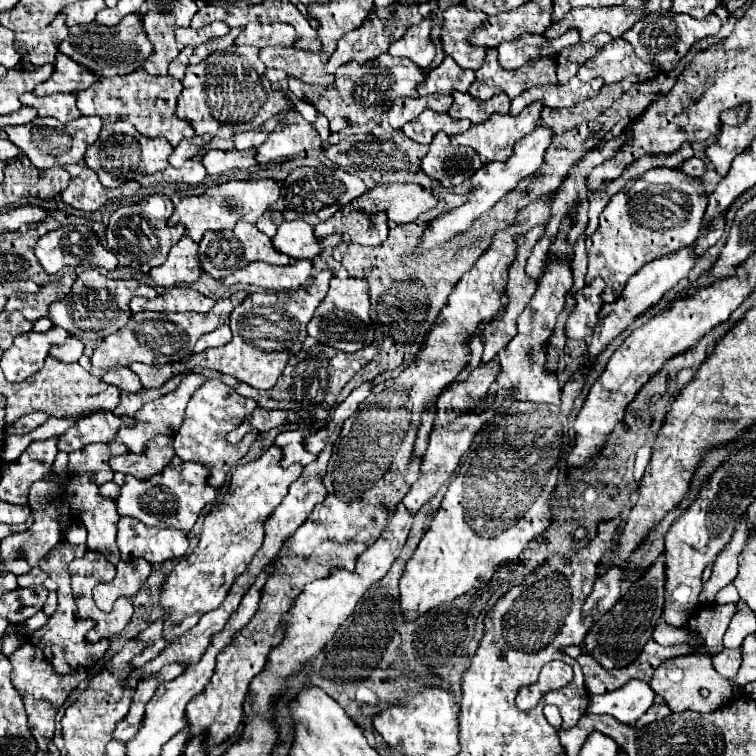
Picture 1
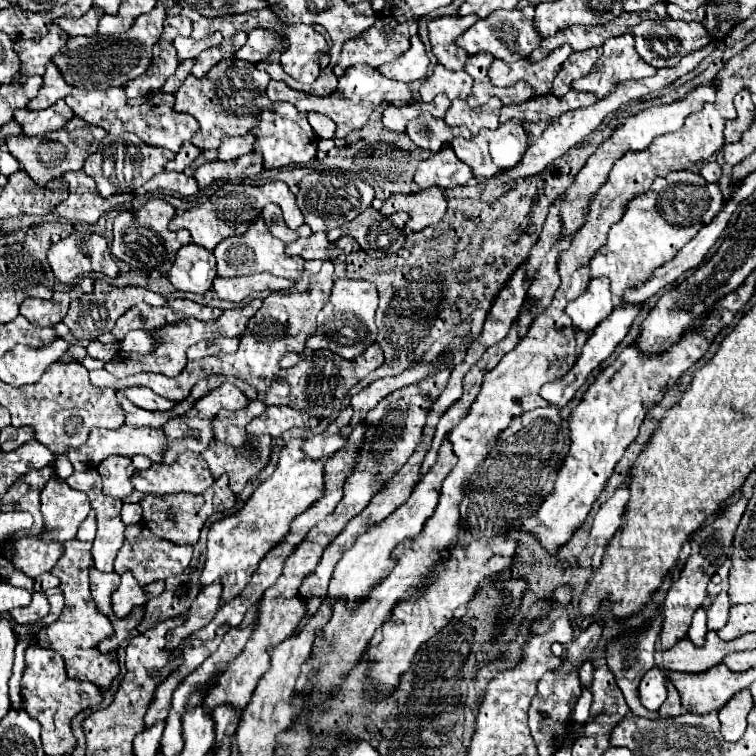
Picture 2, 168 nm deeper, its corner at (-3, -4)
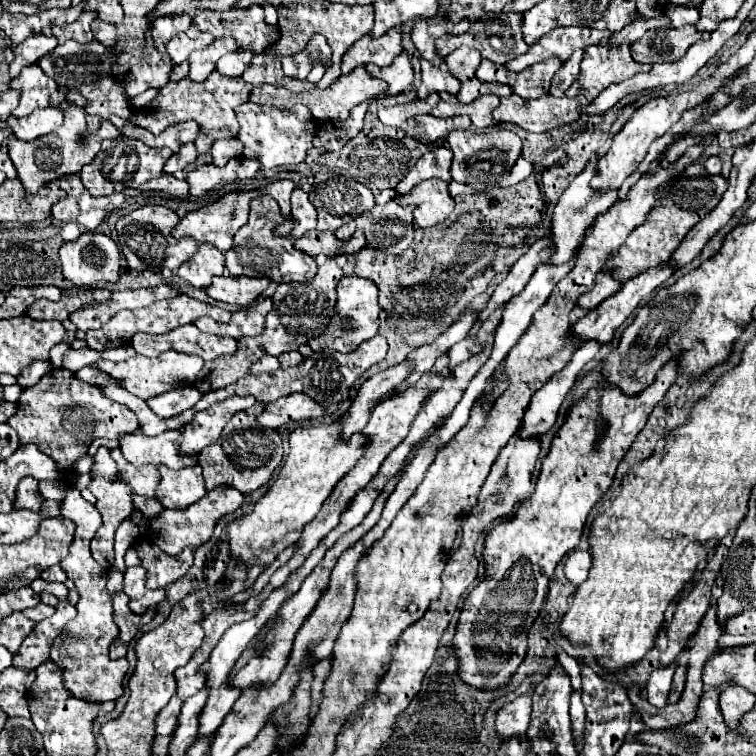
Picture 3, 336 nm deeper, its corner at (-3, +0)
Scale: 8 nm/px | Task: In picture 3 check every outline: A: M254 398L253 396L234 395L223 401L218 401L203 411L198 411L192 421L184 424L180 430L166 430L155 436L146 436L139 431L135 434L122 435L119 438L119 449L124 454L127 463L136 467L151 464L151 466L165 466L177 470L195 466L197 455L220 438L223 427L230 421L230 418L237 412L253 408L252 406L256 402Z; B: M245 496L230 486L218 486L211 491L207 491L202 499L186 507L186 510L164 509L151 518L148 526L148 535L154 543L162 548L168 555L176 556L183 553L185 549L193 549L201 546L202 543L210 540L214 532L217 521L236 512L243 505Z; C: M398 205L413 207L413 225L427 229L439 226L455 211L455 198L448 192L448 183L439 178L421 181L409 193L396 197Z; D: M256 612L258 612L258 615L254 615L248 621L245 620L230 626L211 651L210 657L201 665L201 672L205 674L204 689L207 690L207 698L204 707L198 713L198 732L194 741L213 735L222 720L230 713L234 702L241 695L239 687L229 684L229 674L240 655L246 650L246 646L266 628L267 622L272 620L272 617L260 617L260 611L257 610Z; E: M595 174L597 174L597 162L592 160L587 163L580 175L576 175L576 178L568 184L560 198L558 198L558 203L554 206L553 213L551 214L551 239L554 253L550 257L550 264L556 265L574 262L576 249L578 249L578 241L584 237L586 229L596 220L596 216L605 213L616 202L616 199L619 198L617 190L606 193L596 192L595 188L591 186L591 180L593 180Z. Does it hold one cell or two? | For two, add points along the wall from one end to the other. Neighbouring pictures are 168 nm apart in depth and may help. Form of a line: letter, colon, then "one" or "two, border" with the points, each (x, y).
A: two, border (179, 430), (180, 443), (178, 445), (178, 452), (181, 455), (196, 456)
B: one
C: one
D: one
E: one

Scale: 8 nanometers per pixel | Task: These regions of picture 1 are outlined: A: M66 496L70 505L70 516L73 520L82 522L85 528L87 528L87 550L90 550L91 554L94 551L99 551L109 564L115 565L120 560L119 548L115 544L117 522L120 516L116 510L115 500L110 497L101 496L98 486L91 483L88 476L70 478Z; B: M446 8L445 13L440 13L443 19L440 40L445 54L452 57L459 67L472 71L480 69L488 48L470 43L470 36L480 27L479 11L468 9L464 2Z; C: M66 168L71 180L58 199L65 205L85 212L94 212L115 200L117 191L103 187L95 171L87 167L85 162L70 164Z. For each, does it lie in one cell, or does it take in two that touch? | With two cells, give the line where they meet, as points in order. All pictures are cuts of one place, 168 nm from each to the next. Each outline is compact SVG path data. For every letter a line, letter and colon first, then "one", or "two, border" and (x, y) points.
A: one
B: one
C: one

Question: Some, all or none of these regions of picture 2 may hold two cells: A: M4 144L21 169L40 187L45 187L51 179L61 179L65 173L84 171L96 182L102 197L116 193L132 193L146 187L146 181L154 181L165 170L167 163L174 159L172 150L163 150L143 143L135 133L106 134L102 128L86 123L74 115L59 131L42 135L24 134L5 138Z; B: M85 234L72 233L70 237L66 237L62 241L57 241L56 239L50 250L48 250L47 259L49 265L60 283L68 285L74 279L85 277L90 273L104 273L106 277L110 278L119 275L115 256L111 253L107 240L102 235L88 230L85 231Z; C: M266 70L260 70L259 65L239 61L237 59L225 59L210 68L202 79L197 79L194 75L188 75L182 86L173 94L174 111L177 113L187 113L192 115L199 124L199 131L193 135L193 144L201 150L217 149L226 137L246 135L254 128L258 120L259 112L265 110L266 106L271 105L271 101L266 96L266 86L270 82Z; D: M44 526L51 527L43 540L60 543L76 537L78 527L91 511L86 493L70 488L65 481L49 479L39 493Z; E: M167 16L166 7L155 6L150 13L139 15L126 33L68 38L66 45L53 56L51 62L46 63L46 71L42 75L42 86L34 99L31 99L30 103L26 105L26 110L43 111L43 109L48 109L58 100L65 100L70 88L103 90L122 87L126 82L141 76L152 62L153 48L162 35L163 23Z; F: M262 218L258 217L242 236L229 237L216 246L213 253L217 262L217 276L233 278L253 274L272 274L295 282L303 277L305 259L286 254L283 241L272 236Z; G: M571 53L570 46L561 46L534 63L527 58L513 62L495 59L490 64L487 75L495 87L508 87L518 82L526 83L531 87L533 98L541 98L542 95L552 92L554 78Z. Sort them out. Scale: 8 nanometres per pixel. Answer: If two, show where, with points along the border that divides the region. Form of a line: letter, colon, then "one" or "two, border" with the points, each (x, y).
A: two, border (106, 134), (99, 142), (97, 149), (85, 159), (81, 170)
B: one
C: one
D: one
E: two, border (51, 61), (60, 71), (62, 79), (70, 87)
F: one
G: one

